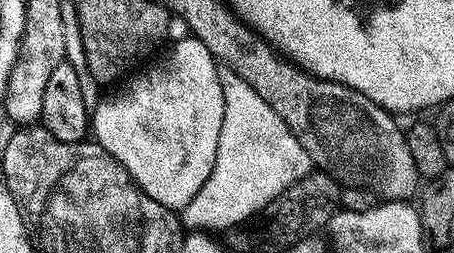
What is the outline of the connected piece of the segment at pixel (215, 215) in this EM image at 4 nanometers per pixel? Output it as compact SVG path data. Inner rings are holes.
M220 65L219 70L224 100L222 135L218 135L218 155L210 179L202 183L202 191L182 210L182 225L188 231L226 231L231 225L247 221L252 201L280 196L314 169L310 155L306 155L278 111L246 79L238 79L228 65Z

